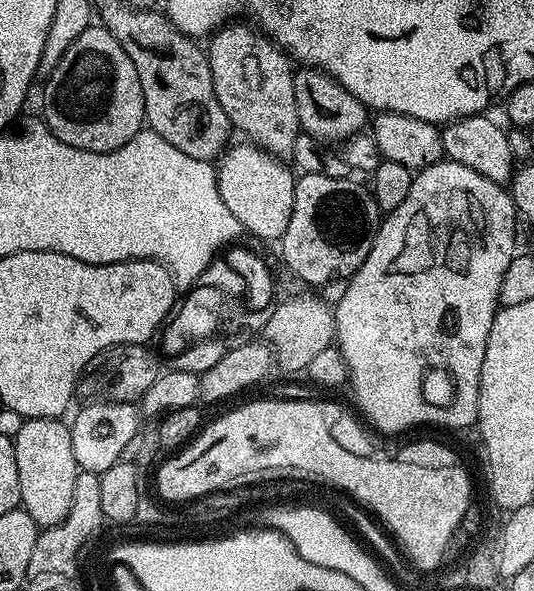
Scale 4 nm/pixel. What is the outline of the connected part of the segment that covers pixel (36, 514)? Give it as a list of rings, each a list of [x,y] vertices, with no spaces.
[[[61,418],[25,420],[16,433],[16,469],[20,469],[21,510],[28,512],[39,529],[55,527],[72,509],[72,488],[76,486],[79,465],[72,453],[72,433]]]

